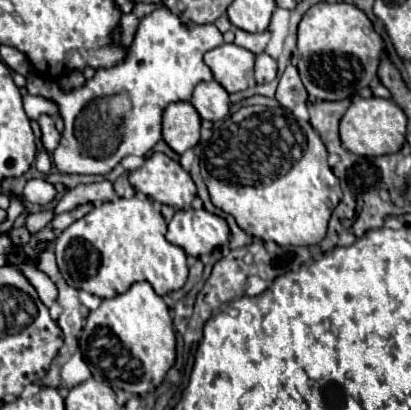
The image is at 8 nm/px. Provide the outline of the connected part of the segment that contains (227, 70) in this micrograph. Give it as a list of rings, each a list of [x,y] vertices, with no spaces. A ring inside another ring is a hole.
[[[225,43],[205,53],[205,65],[211,69],[215,81],[227,91],[237,93],[253,83],[253,63],[255,55],[245,53],[235,43]]]

